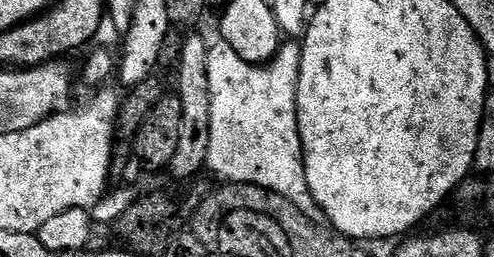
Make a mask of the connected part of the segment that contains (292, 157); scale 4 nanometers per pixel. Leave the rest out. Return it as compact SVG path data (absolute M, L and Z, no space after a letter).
M223 41L214 42L207 57L211 85L211 141L205 167L226 184L250 183L287 197L307 218L322 218L321 206L307 185L305 158L297 124L297 90L301 43L285 41L264 65L243 61Z

